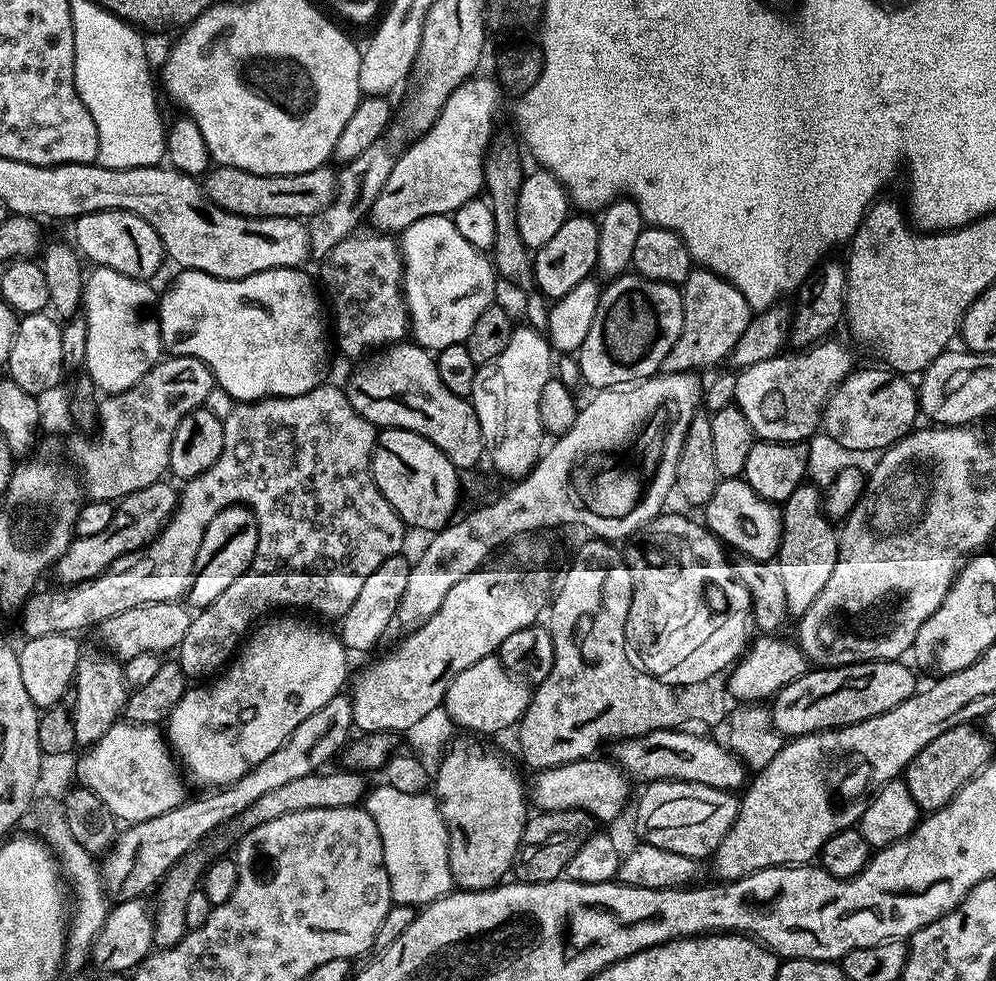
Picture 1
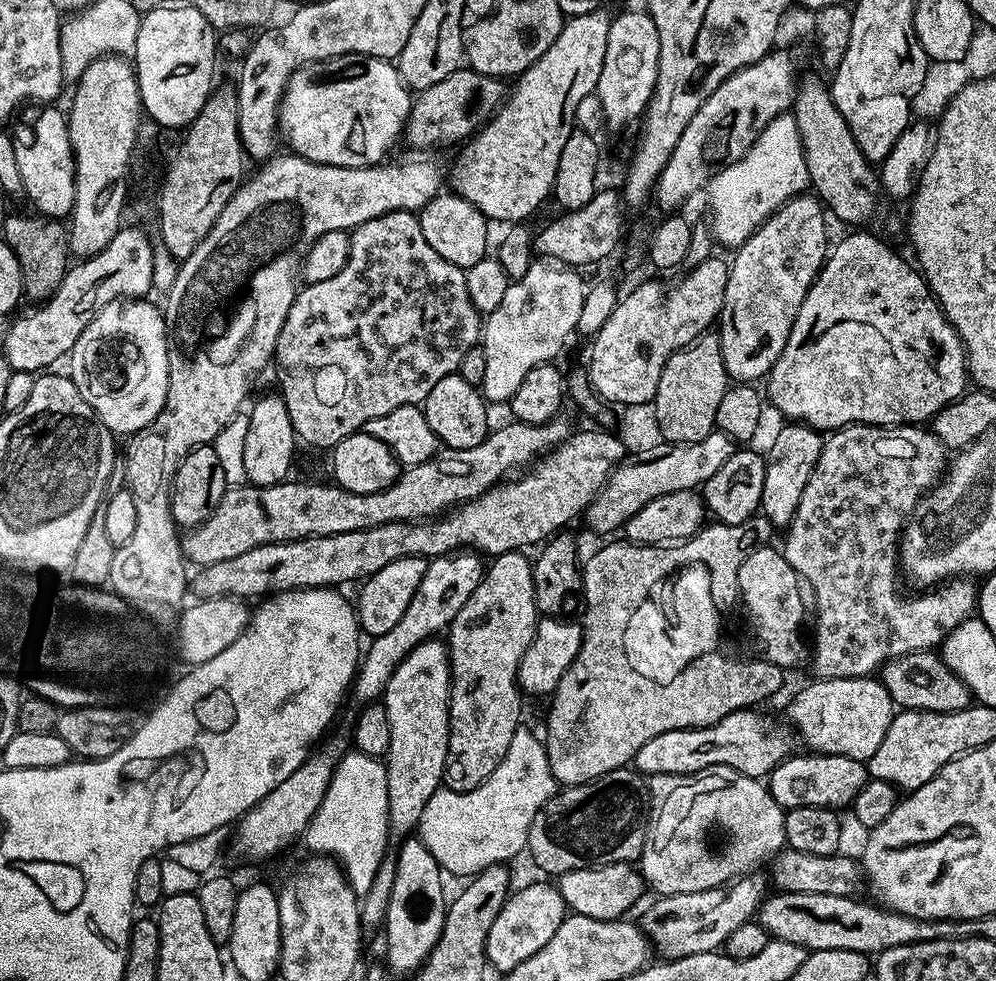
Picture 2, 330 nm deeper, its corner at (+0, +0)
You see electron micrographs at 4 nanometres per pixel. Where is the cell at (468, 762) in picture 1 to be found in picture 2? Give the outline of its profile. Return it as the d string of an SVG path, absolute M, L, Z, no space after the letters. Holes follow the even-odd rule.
M517 550L495 557L485 567L478 590L466 598L466 606L458 610L446 629L451 692L448 753L442 784L452 792L469 792L488 780L506 750L510 750L514 730L522 724L522 692L516 671L534 638L538 619L533 561L524 556L527 555Z

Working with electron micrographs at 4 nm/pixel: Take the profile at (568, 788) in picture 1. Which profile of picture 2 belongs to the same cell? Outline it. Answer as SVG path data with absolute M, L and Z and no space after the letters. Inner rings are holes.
M741 708L705 728L675 728L650 738L650 742L634 754L634 768L651 778L685 776L710 766L726 766L738 770L738 774L760 780L771 776L782 761L793 755L792 736L794 740L791 727L776 724L770 717L763 716L760 710Z

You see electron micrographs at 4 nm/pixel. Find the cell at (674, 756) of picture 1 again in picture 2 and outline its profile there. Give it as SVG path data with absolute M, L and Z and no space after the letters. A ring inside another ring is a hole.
M859 676L858 678L830 678L817 679L816 684L808 684L792 700L788 708L791 727L809 744L813 753L829 756L849 756L855 760L867 762L882 746L882 738L886 738L886 730L890 730L890 722L895 718L898 705L893 700L890 690L886 690L883 679L872 676Z

